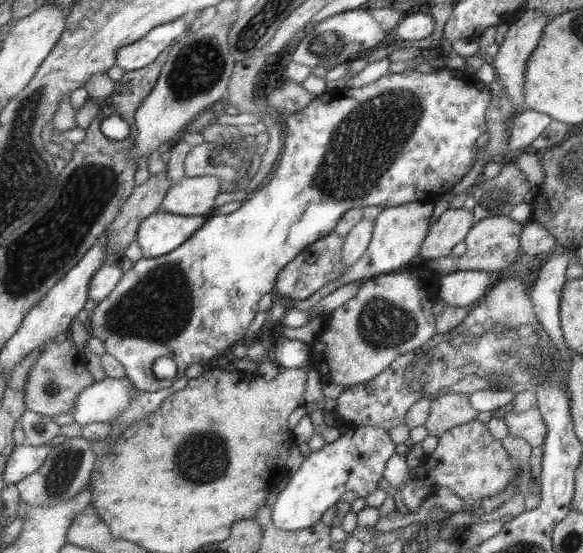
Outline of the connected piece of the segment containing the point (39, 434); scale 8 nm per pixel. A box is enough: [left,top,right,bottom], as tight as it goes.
[19,409,61,446]

